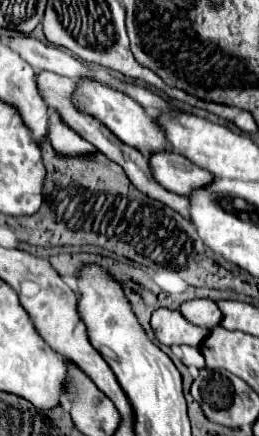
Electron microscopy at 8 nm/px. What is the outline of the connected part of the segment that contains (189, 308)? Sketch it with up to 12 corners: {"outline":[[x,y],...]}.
{"outline":[[189,300],[179,312],[197,326],[219,326],[221,312],[213,300]]}

